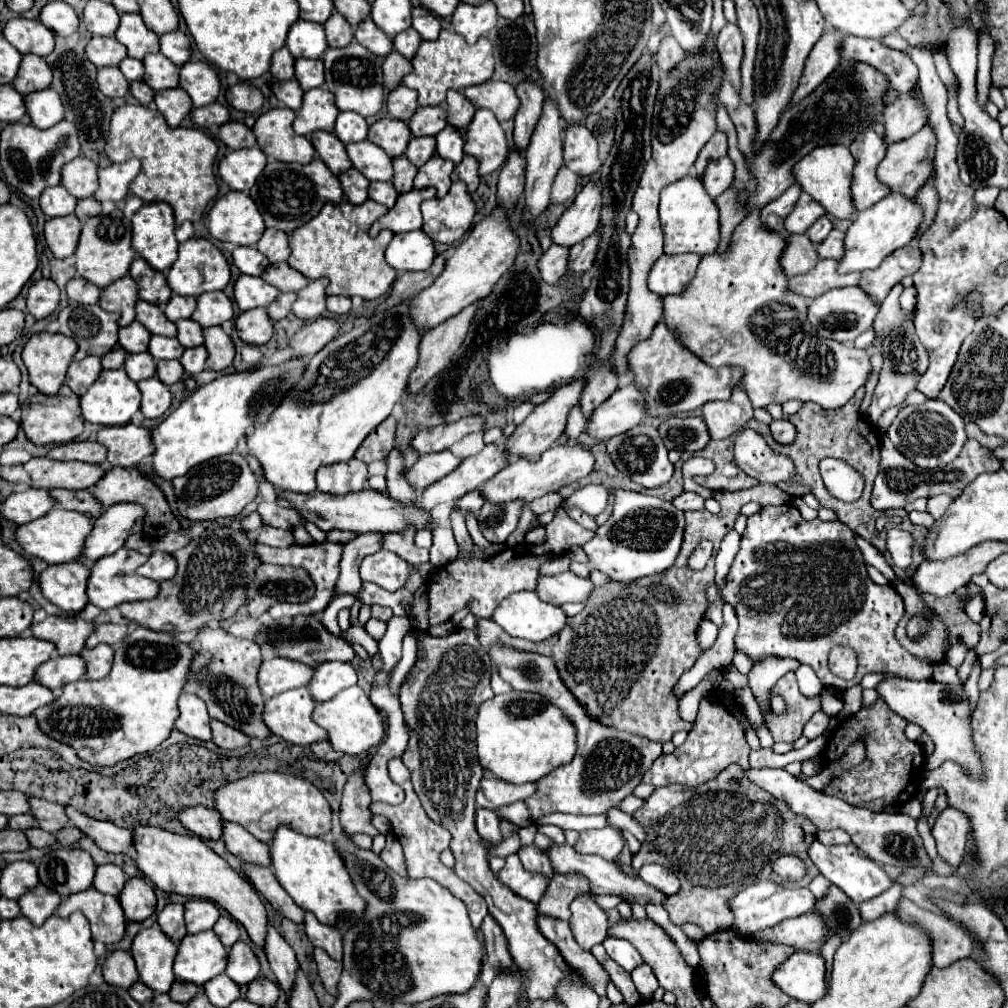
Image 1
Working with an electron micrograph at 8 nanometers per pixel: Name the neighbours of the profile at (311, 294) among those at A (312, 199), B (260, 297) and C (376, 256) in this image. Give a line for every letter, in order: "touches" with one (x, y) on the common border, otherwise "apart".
A: apart
B: apart
C: touches (323, 277)

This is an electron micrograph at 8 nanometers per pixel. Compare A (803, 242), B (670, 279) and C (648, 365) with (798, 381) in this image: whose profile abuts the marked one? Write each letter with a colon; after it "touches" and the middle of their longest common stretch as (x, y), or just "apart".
A: touches (782, 255)
B: touches (690, 282)
C: touches (698, 355)

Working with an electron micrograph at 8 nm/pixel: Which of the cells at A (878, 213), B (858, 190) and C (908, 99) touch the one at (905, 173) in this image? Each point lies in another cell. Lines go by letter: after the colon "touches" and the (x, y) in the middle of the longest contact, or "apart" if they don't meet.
A: touches (903, 194)
B: touches (878, 176)
C: touches (909, 135)

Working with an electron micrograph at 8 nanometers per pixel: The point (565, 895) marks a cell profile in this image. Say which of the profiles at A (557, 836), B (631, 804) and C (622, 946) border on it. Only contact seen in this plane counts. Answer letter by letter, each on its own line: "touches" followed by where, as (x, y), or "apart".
A: apart
B: apart
C: apart

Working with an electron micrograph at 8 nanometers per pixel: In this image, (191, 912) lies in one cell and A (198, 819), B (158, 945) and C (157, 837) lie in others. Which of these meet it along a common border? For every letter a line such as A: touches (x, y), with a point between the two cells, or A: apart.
A: apart
B: apart
C: touches (207, 899)

